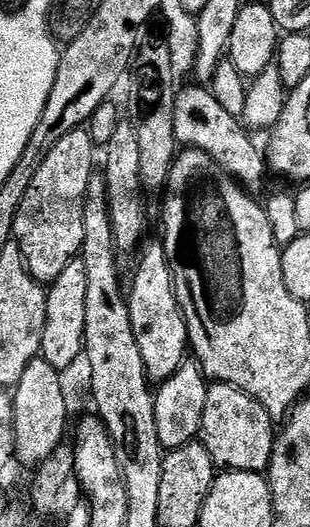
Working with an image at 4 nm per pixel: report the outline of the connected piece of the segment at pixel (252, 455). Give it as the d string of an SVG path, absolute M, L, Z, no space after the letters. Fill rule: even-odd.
M224 382L208 385L201 431L203 447L224 471L240 470L254 474L266 471L273 456L273 444L277 433L273 415L253 396L241 388Z

